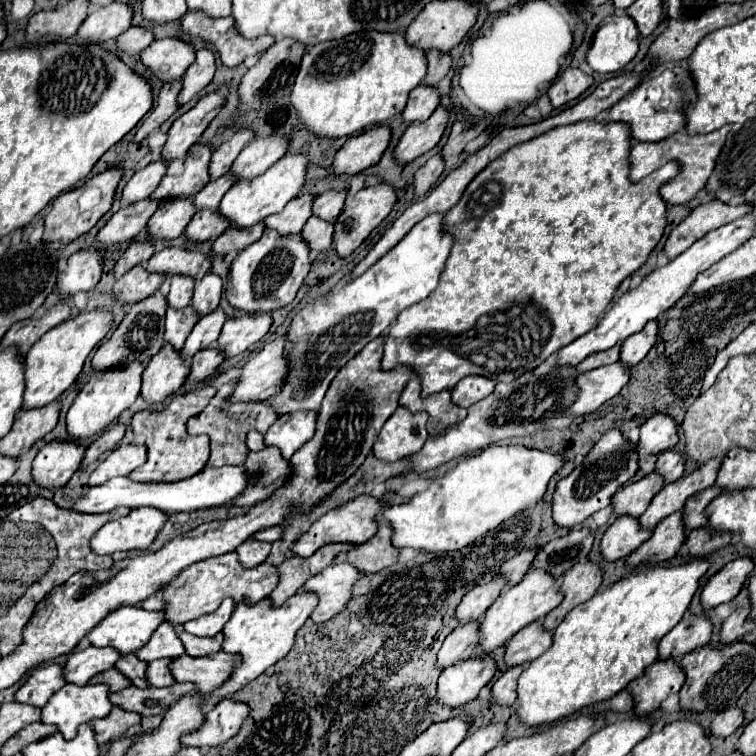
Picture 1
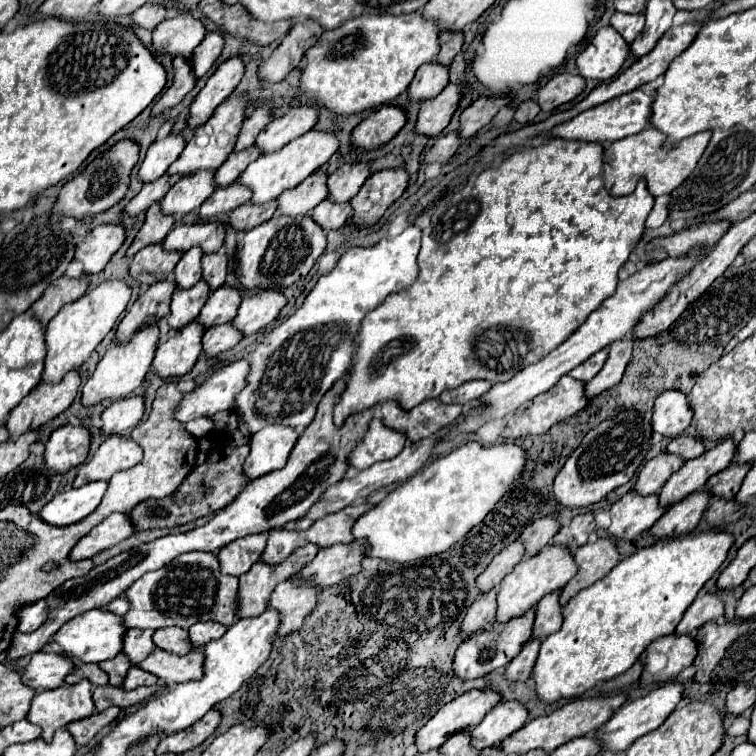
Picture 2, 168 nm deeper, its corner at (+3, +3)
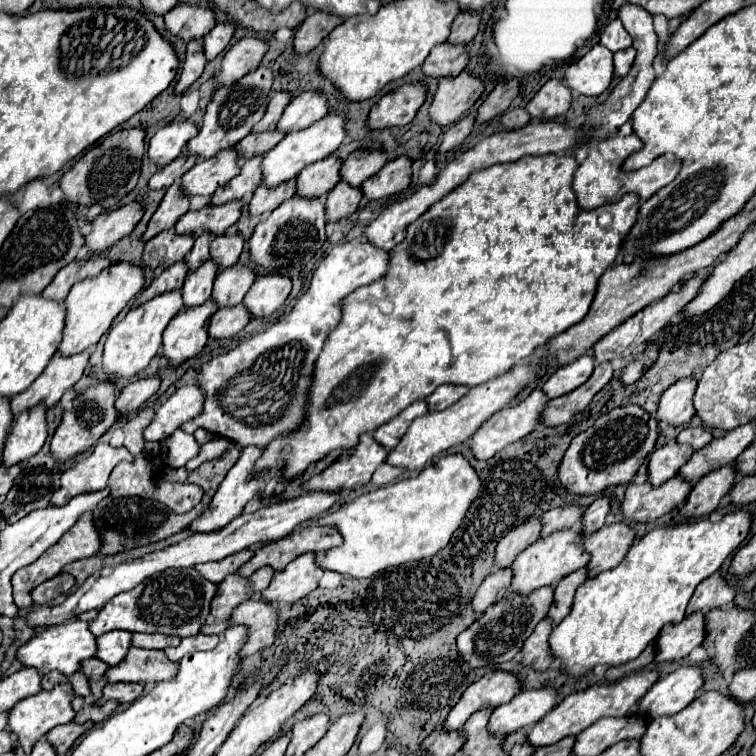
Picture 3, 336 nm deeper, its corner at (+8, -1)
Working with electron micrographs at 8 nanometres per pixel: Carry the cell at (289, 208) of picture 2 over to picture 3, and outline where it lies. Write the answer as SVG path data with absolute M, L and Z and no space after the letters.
M332 154L316 164L308 164L298 176L298 196L304 198L318 198L322 194L328 194L338 182L340 182L340 166L342 160Z

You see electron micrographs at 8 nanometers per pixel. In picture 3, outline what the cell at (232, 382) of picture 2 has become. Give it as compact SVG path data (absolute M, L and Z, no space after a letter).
M196 384L176 390L164 404L156 408L152 422L144 430L144 440L146 442L166 440L174 430L178 430L180 424L192 420L192 416L198 416L202 404L204 396Z

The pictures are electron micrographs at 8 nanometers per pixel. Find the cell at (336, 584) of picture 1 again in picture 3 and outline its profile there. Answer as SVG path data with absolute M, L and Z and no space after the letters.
M250 598L232 610L230 624L240 624L240 626L248 628L248 640L240 650L240 656L244 658L244 656L250 656L250 654L254 654L254 652L258 652L258 650L262 650L274 642L274 632L278 628L278 614L272 608L272 604L264 604L264 600L252 600Z

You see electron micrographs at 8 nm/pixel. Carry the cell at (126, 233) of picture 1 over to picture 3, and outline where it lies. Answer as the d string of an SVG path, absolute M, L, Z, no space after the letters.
M180 154L176 160L172 160L170 164L166 164L164 168L160 168L160 170L150 178L150 188L152 188L152 190L168 188L176 178L180 178L182 174L186 174L188 168L190 168L188 156Z

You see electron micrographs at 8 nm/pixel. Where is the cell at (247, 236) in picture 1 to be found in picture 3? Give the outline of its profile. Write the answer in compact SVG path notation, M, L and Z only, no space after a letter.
M296 178L294 180L286 180L284 184L278 184L276 188L266 188L264 184L260 184L248 204L248 210L252 216L262 216L272 212L274 208L278 208L284 200L292 198L296 194Z

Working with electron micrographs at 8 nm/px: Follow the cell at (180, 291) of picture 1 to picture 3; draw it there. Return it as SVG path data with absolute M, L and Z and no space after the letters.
M208 230L200 232L196 236L196 242L194 242L194 248L192 252L186 256L188 258L188 264L190 264L190 270L196 270L204 260L210 258L210 240L212 240L212 234Z

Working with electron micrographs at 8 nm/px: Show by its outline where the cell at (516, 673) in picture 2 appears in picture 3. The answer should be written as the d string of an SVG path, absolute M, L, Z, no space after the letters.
M544 618L536 626L536 630L530 634L530 638L524 642L524 658L522 658L524 666L532 666L536 670L546 670L554 662L550 644L548 644L548 636L550 636L552 628L554 628L552 620Z

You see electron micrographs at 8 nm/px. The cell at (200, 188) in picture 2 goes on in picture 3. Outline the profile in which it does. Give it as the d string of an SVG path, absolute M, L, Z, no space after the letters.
M226 148L208 160L198 160L184 176L182 188L188 196L212 196L218 186L228 184L240 174L240 156L236 148Z

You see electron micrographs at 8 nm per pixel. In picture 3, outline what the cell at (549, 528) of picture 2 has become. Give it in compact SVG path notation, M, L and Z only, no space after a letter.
M564 504L564 506L558 506L558 508L552 508L548 510L544 516L542 516L542 538L548 536L552 530L560 530L564 526L572 526L572 524L578 524L580 518L582 518L584 510L576 504Z

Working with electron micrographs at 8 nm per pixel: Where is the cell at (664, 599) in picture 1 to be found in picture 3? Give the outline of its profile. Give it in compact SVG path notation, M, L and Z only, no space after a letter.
M734 510L718 522L706 518L672 522L654 528L638 540L622 564L588 578L574 598L570 614L554 628L550 648L572 676L582 676L596 664L618 666L640 656L668 622L684 618L696 586L720 570L722 562L748 536L752 514Z

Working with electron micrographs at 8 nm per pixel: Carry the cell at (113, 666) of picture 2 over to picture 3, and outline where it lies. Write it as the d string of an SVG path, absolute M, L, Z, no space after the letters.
M88 658L88 660L80 662L80 672L88 678L90 692L94 696L94 700L100 698L100 692L102 692L104 684L106 684L106 680L104 680L106 670L108 670L108 664L104 664L102 660L96 660L96 658Z

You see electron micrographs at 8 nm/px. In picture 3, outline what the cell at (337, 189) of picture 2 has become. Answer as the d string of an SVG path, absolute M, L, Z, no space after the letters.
M356 150L342 164L342 180L360 188L362 182L374 176L386 162L388 156L384 150Z

